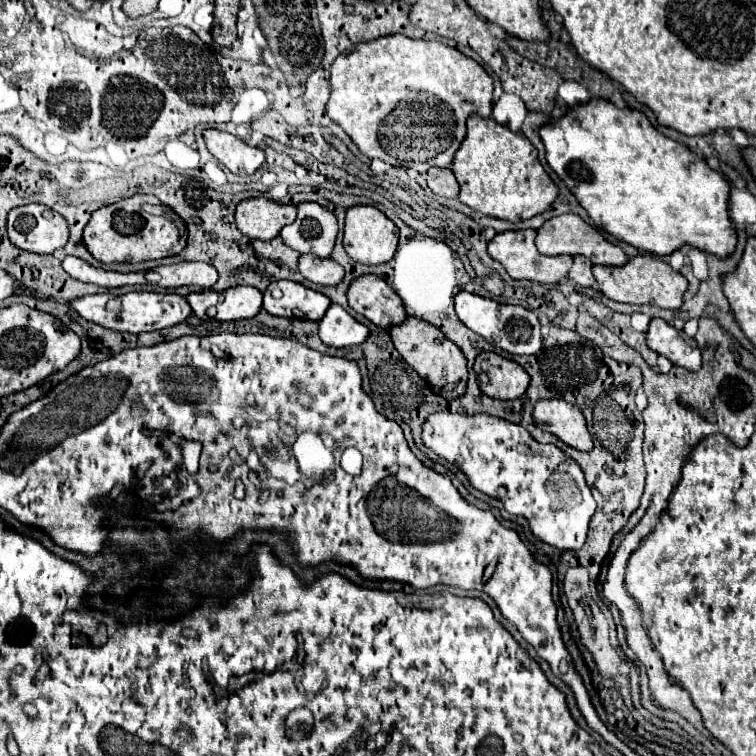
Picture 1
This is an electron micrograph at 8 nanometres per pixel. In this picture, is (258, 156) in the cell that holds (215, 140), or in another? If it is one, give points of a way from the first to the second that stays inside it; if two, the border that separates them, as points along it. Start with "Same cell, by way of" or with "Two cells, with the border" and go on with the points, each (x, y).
Same cell, by way of (257, 159)

